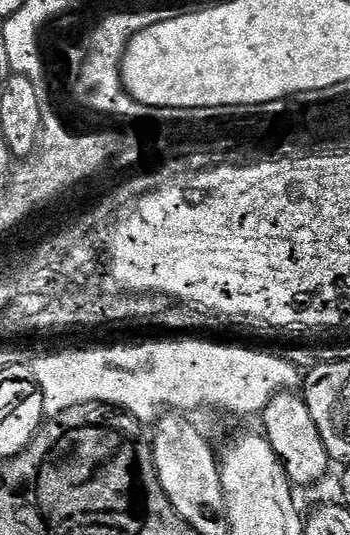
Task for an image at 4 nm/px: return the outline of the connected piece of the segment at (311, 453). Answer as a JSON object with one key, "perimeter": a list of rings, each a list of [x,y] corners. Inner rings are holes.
{"perimeter":[[[288,390],[279,392],[265,406],[261,414],[263,420],[262,435],[267,437],[273,446],[277,458],[285,466],[287,477],[292,485],[307,488],[315,484],[327,472],[327,467],[333,464],[331,455],[325,450],[325,442],[321,442],[321,434],[317,434],[317,422],[313,422],[313,414],[309,414],[309,406],[302,395]]]}

